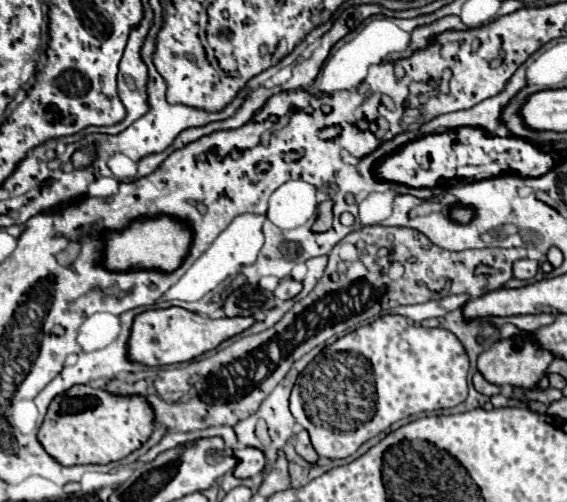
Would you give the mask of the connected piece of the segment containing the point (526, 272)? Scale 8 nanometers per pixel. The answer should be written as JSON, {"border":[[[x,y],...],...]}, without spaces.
{"border":[[[517,260],[517,264],[513,264],[513,278],[519,278],[519,280],[529,280],[537,274],[539,270],[539,262],[535,260]]]}

